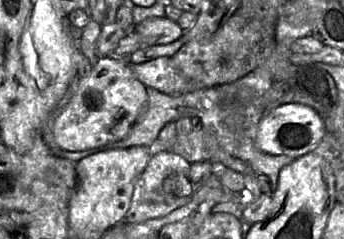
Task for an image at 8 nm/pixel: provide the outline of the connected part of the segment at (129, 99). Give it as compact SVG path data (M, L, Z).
M98 58L89 74L80 82L75 94L56 117L53 127L54 148L68 152L84 151L123 139L137 122L148 103L147 87L135 76L127 58Z

